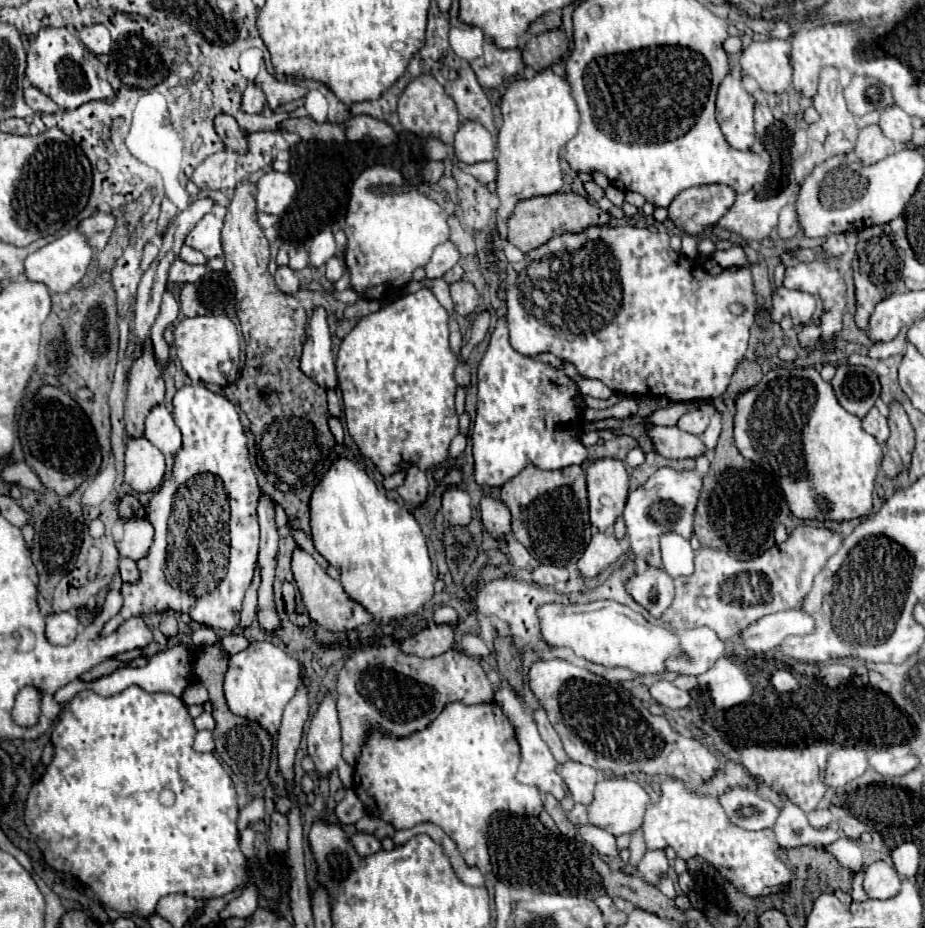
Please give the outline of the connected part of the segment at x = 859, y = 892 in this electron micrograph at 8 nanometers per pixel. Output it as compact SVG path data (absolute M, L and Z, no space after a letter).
M858 872L858 874L854 874L854 886L852 886L852 900L854 902L862 902L862 900L866 900L868 896L866 896L866 892L864 892L864 888L862 888L862 874Z

